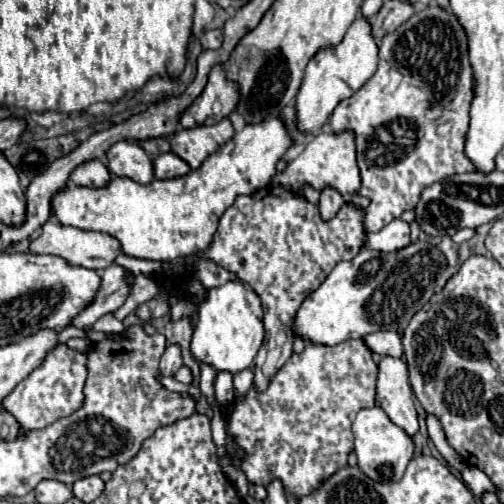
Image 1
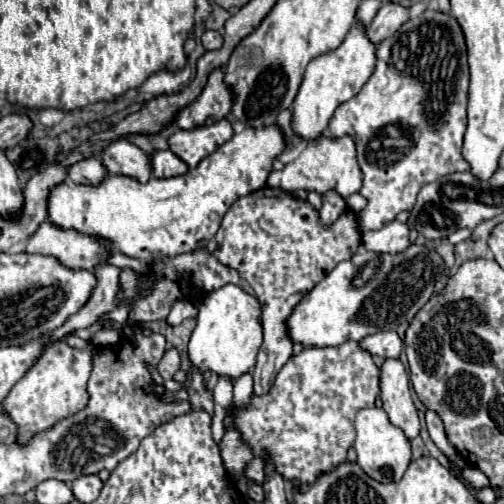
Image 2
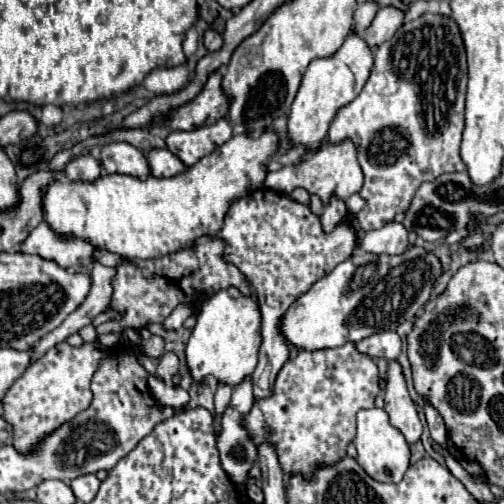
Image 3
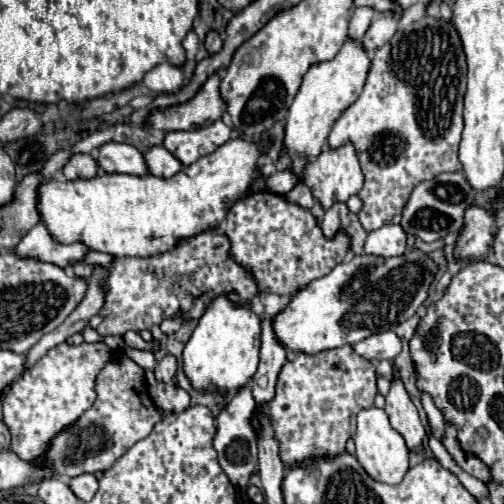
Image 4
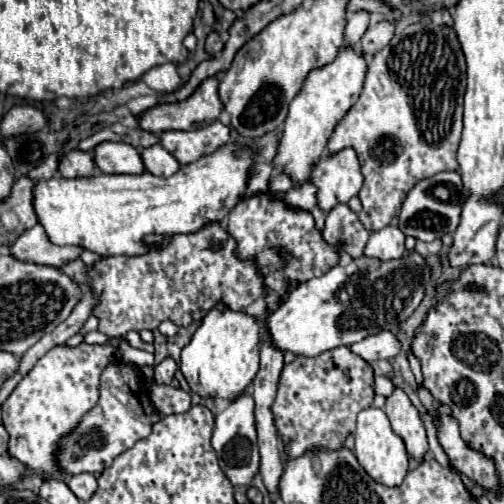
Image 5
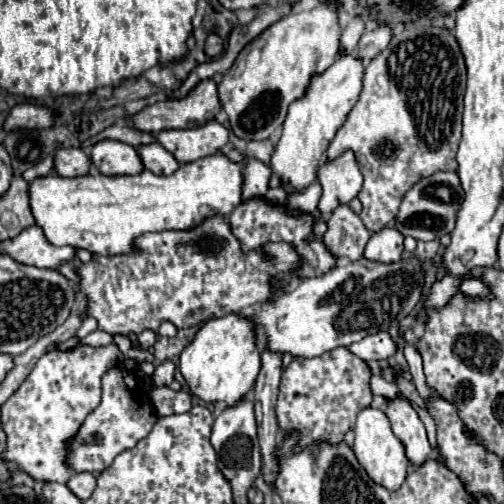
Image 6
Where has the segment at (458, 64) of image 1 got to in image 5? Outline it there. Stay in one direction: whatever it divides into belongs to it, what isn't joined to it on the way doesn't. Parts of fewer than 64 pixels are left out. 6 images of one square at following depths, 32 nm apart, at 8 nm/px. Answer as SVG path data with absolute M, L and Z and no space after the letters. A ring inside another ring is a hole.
M432 20L406 26L402 32L394 34L388 46L384 46L368 60L364 90L358 102L336 124L328 142L328 150L332 154L352 146L360 158L360 164L364 166L366 180L362 188L362 212L358 218L366 230L374 232L388 226L400 212L406 194L414 188L416 182L432 178L444 170L458 170L456 150L462 132L462 98L466 92L464 76L466 62L454 28L444 24L438 26Z

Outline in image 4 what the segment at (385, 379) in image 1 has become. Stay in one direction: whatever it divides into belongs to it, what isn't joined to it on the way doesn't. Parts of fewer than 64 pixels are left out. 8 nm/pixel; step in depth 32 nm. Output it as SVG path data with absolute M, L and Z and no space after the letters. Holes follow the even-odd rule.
M392 368L394 372L394 378L390 380L390 392L386 394L386 414L390 416L390 424L394 430L398 430L408 448L410 450L420 450L422 448L422 438L424 438L424 426L418 418L418 410L416 406L412 404L406 388L404 388L404 382L400 380L398 376L398 370Z

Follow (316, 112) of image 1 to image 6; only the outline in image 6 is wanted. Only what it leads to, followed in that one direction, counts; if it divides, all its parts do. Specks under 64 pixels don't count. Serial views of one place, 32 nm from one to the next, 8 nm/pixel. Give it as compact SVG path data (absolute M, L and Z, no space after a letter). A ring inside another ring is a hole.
M340 54L336 62L328 66L322 74L314 74L304 96L290 104L282 136L270 160L272 174L278 180L288 182L288 192L302 190L304 186L316 182L316 170L320 166L322 154L326 152L332 136L336 134L336 128L340 128L340 124L346 120L348 112L356 104L362 92L362 78L364 62L352 54Z

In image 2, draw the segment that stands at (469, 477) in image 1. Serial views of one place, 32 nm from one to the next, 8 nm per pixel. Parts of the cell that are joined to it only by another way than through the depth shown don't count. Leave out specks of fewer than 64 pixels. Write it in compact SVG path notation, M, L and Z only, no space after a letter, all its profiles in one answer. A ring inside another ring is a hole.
M464 468L462 472L464 472L466 482L468 482L476 492L482 490L482 488L492 488L492 486L490 486L490 480L486 478L486 474L480 472L478 468Z

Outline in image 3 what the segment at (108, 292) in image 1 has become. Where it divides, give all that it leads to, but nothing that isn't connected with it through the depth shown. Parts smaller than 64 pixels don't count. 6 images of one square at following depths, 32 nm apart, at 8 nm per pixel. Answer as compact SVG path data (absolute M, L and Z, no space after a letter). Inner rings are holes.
M94 264L92 268L92 288L88 292L88 298L84 304L72 312L56 330L46 334L38 344L36 344L36 358L40 358L48 348L56 346L58 342L64 342L70 334L76 334L80 328L92 324L92 320L110 308L112 300L112 280L116 276L116 268L108 268L102 264Z

